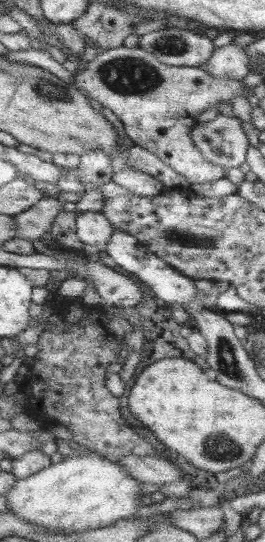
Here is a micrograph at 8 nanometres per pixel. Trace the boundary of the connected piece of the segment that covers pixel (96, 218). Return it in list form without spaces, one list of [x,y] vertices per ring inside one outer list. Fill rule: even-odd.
[[[103,212],[79,213],[78,234],[89,245],[97,245],[100,250],[107,251],[116,227]]]

